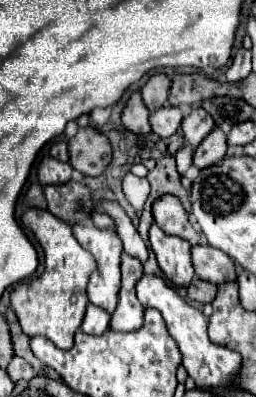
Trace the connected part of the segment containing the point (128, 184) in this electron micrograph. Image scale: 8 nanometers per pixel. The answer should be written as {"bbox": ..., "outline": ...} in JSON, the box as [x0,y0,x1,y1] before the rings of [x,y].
{"bbox":[123,173,149,213],"outline":[[[127,173],[123,177],[123,193],[125,193],[127,201],[133,205],[133,209],[137,213],[141,213],[143,203],[147,201],[147,195],[149,195],[149,183],[147,183],[147,179],[141,179],[141,177],[135,177],[133,173]]]}

